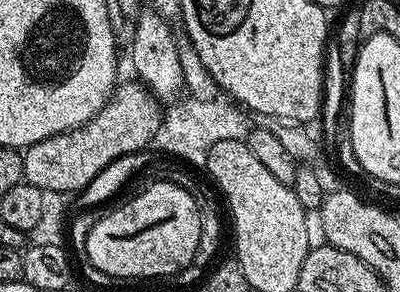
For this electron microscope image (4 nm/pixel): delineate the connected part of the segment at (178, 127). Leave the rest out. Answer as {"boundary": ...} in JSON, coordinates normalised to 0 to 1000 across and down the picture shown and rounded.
{"boundary":[[[488,336],[430,360],[408,394],[408,421],[388,459],[385,510],[410,514],[458,555],[480,555],[498,575],[515,572],[523,507],[543,479],[610,483],[633,442],[630,408],[595,360],[568,342],[505,346]]]}

